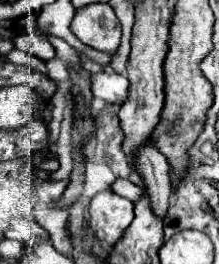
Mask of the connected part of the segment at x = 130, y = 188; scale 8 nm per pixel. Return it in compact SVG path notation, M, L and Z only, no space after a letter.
M117 179L113 185L111 185L111 189L117 193L117 195L123 195L123 197L127 197L129 201L139 201L141 199L141 187L139 185L135 185L133 181L129 181L129 179Z

